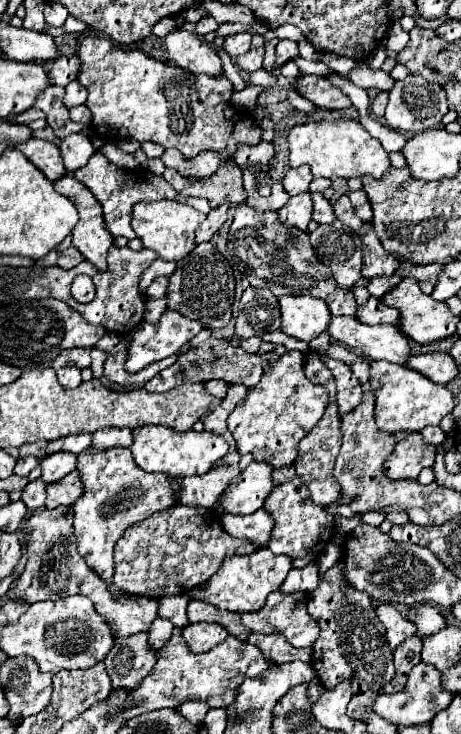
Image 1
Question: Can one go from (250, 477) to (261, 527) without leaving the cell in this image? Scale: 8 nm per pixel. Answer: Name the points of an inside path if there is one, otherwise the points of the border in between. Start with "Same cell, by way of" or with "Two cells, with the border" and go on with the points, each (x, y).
Two cells, with the border (222, 512), (236, 515), (247, 515), (262, 509)

